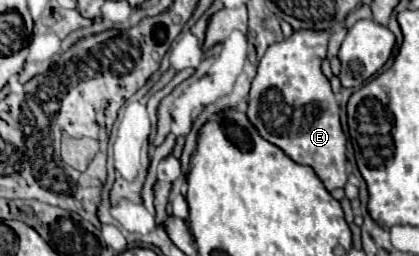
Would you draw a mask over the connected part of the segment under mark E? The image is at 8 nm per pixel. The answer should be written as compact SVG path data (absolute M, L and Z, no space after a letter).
M295 31L289 39L271 45L251 83L247 117L265 141L277 145L295 163L313 167L325 189L333 191L347 183L347 139L339 121L339 105L329 79L321 71L321 61L327 55L327 41L329 33L325 31Z

